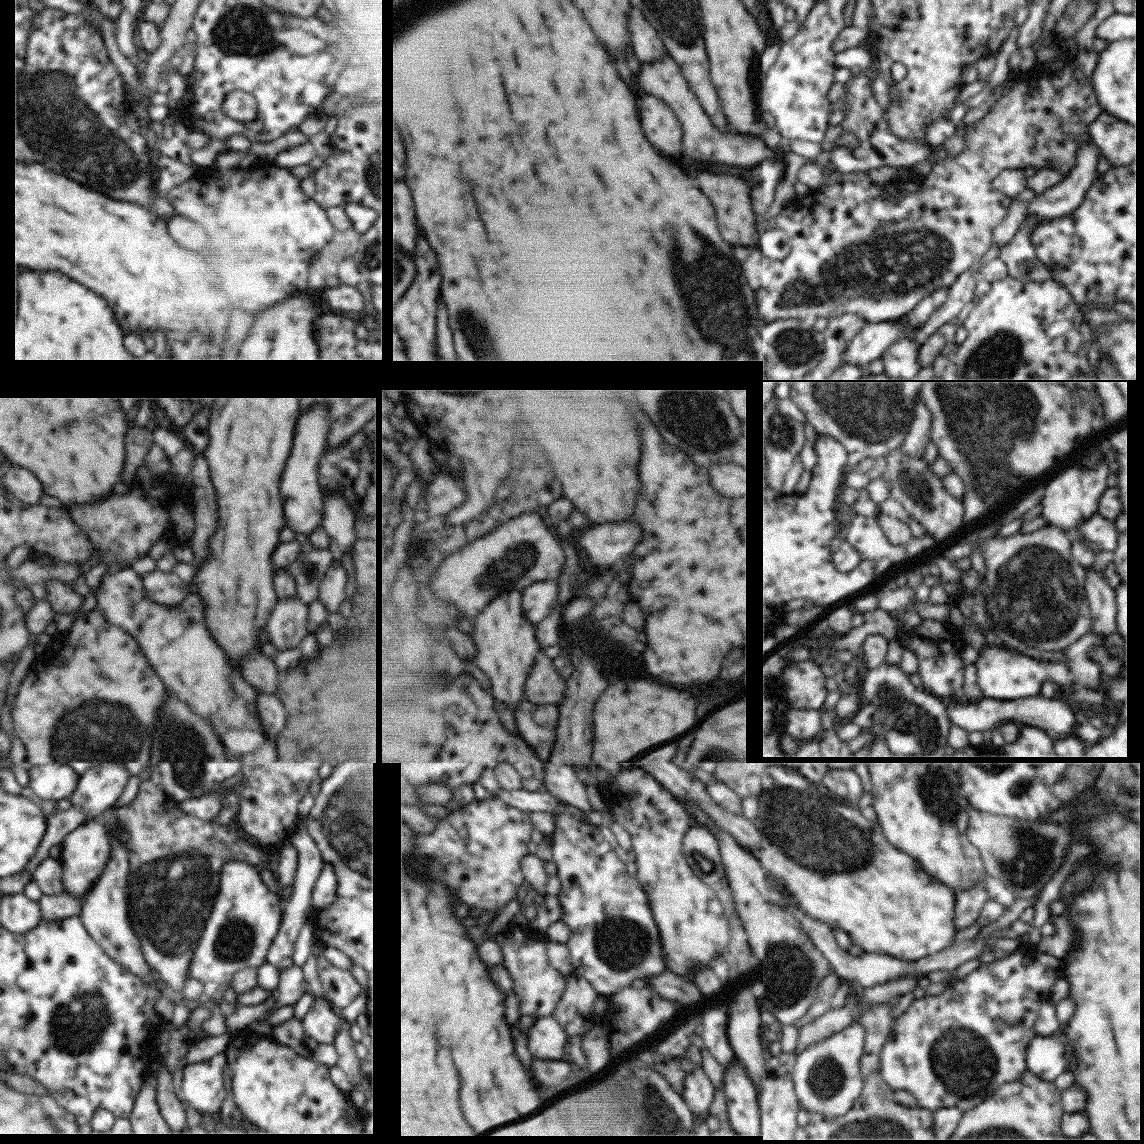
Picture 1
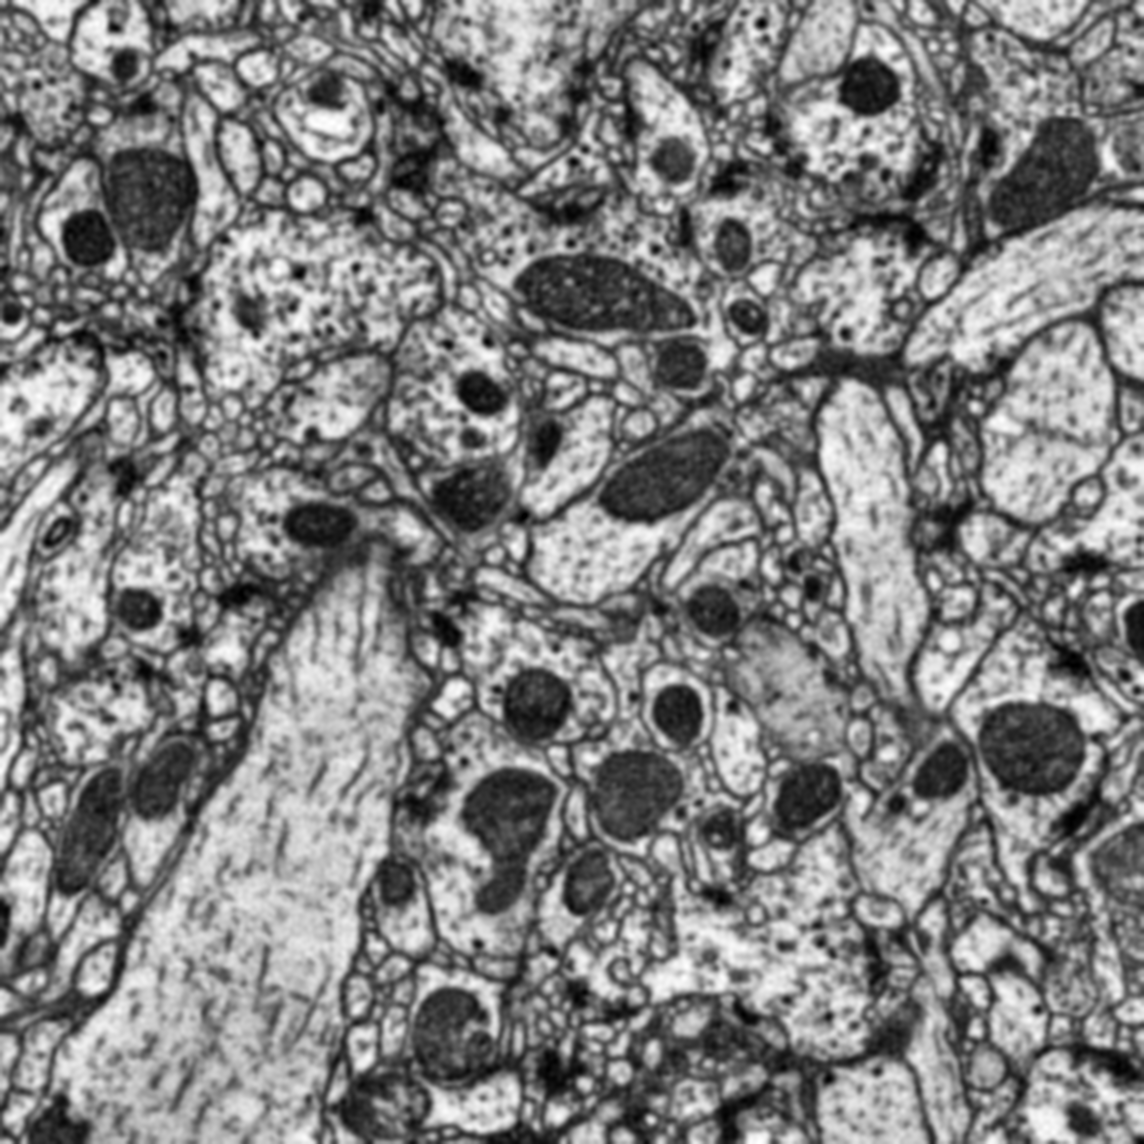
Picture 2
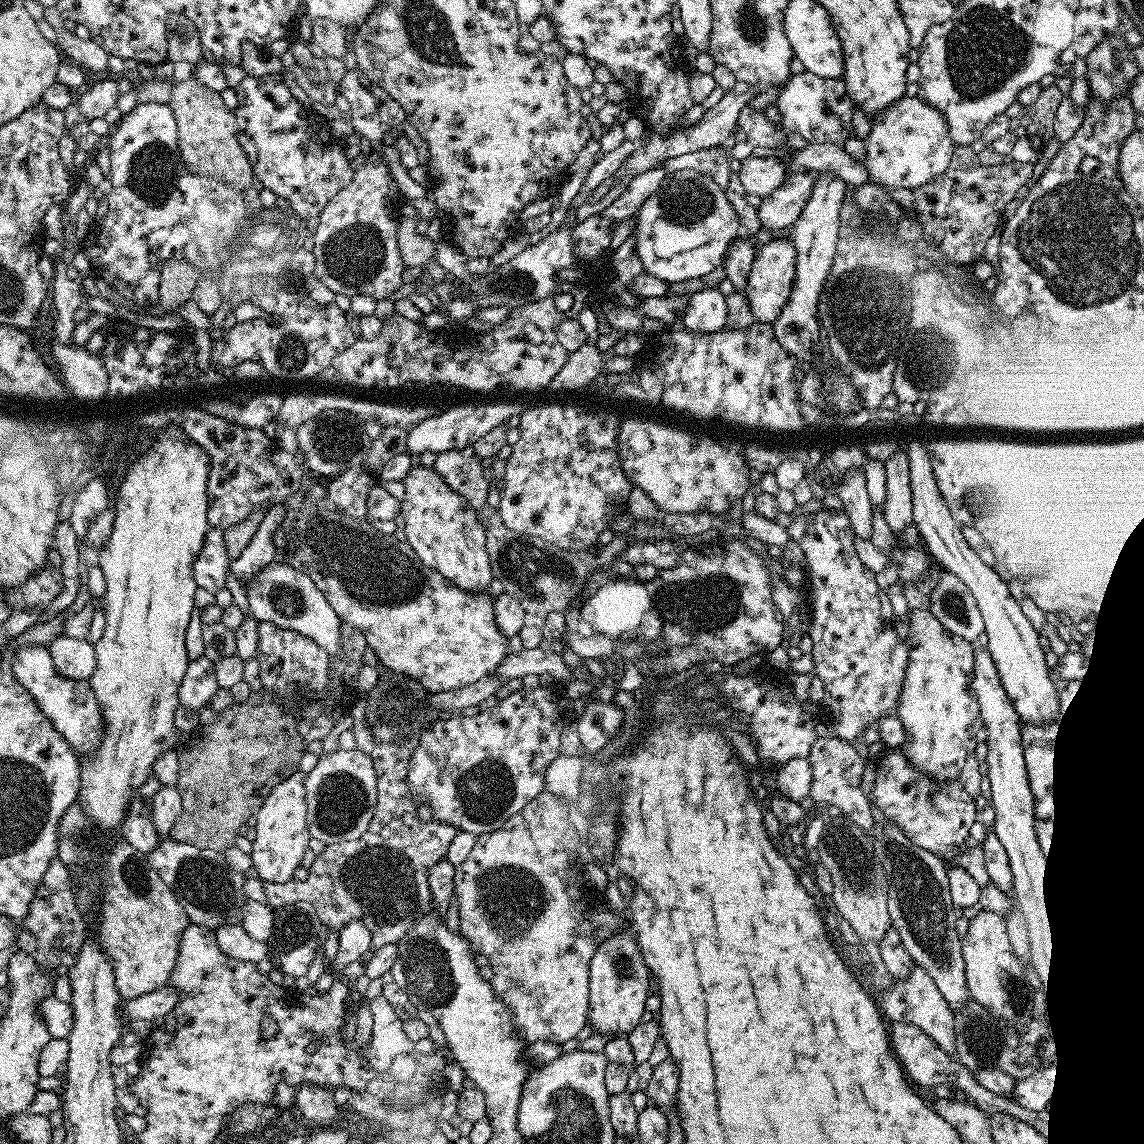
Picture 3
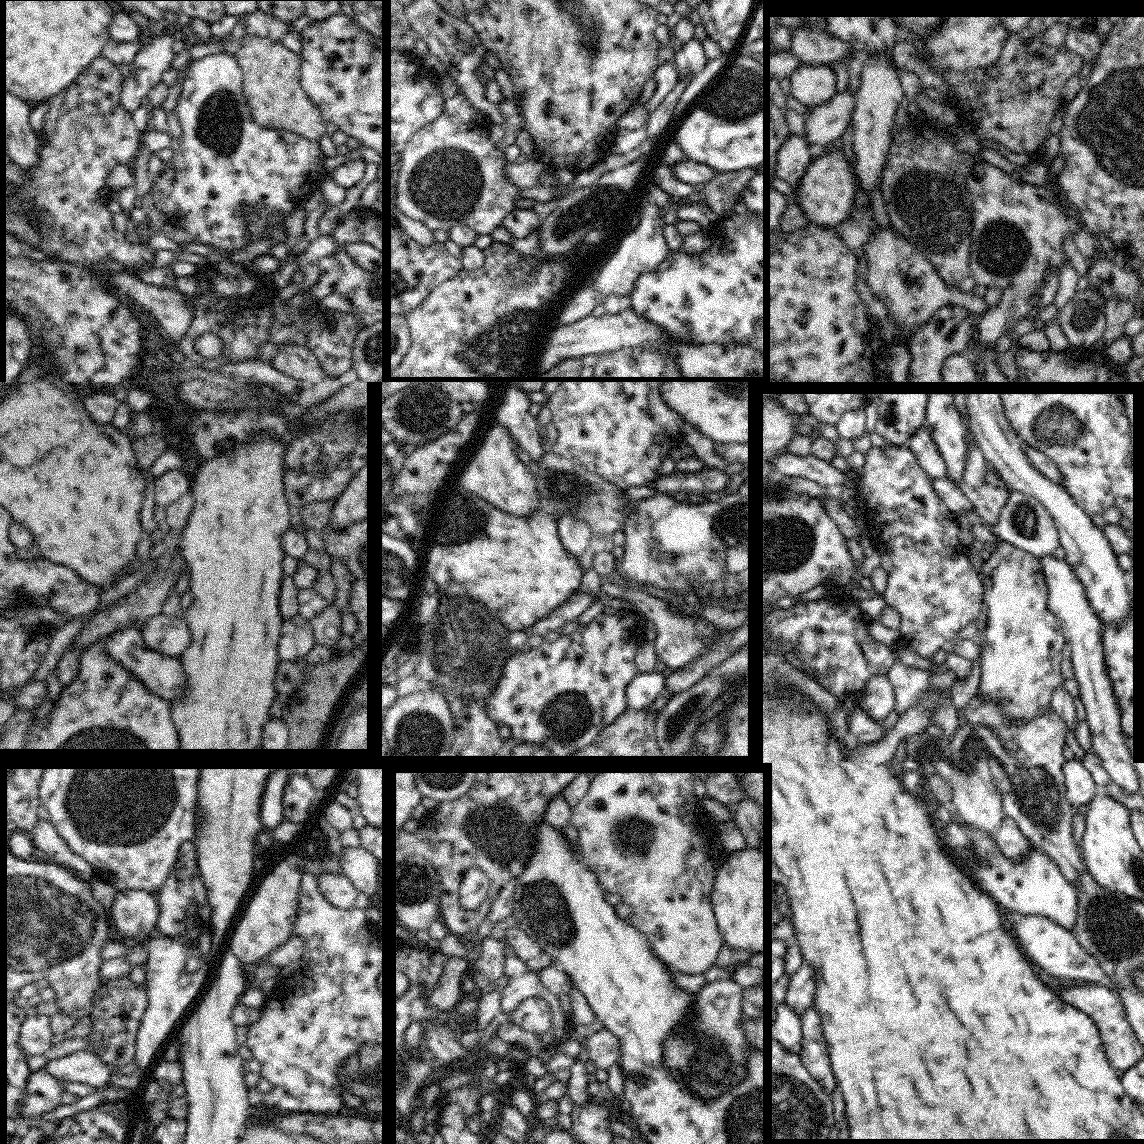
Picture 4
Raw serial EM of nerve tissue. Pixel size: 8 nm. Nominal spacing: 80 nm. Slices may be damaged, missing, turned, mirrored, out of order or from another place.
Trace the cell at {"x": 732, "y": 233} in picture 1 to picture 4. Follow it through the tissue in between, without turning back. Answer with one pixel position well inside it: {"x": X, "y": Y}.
{"x": 1120, "y": 1045}

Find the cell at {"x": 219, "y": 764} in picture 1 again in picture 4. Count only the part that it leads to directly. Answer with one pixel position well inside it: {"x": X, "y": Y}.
{"x": 971, "y": 38}

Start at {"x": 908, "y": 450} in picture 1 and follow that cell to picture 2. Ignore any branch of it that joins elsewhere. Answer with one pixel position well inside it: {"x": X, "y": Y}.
{"x": 574, "y": 809}

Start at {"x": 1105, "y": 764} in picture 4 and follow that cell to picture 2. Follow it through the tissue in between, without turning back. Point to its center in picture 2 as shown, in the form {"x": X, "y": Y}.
{"x": 25, "y": 764}

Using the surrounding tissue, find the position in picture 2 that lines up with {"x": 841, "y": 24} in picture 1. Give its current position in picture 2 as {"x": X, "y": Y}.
{"x": 622, "y": 76}

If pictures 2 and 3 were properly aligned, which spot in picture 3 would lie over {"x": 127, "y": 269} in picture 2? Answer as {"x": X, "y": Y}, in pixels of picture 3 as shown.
{"x": 890, "y": 394}

